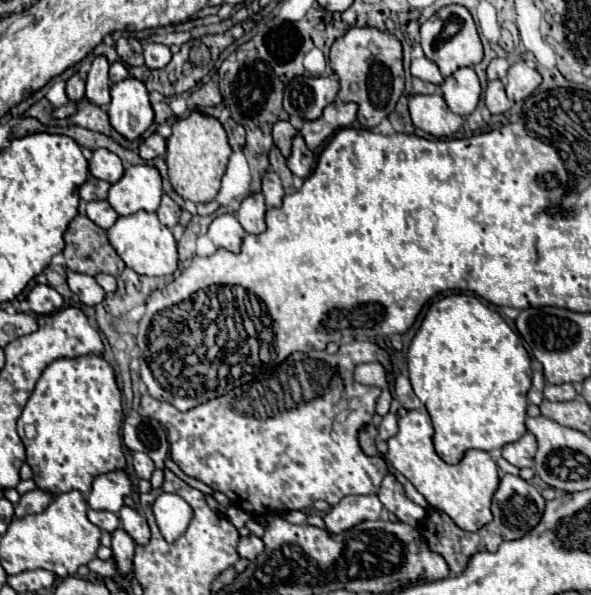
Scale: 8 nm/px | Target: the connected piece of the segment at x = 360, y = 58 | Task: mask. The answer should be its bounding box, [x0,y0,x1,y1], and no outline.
[330,27,404,129]

